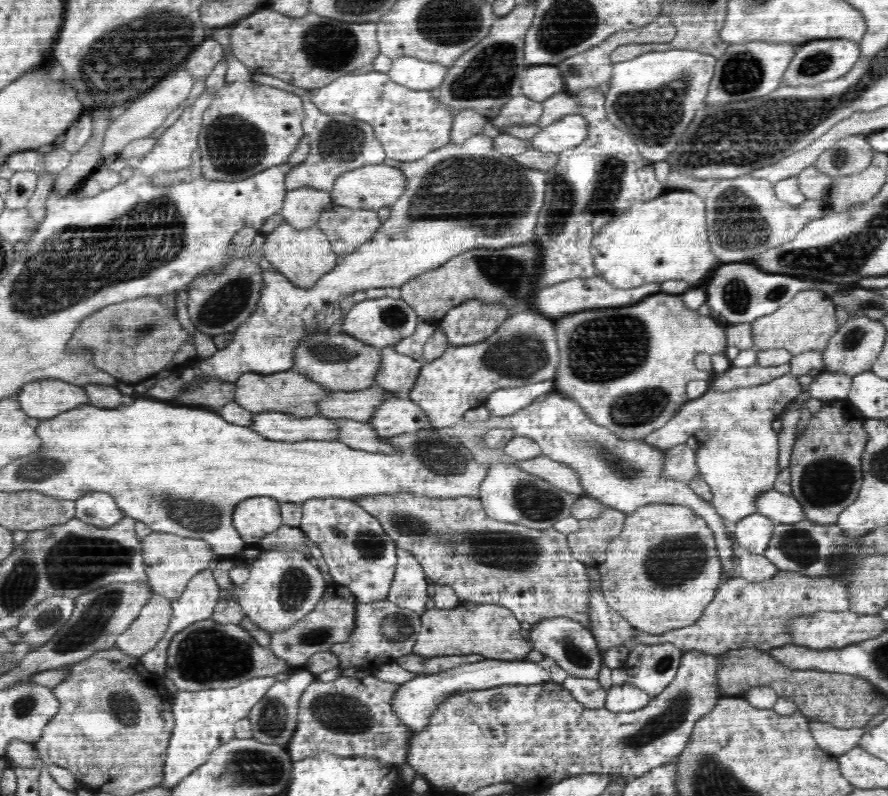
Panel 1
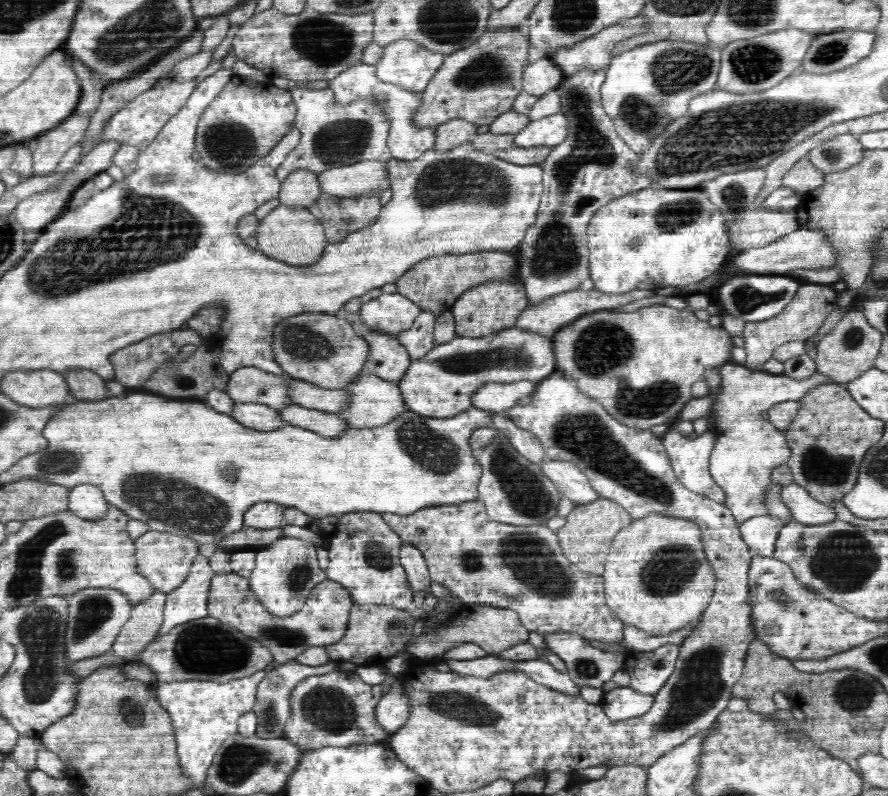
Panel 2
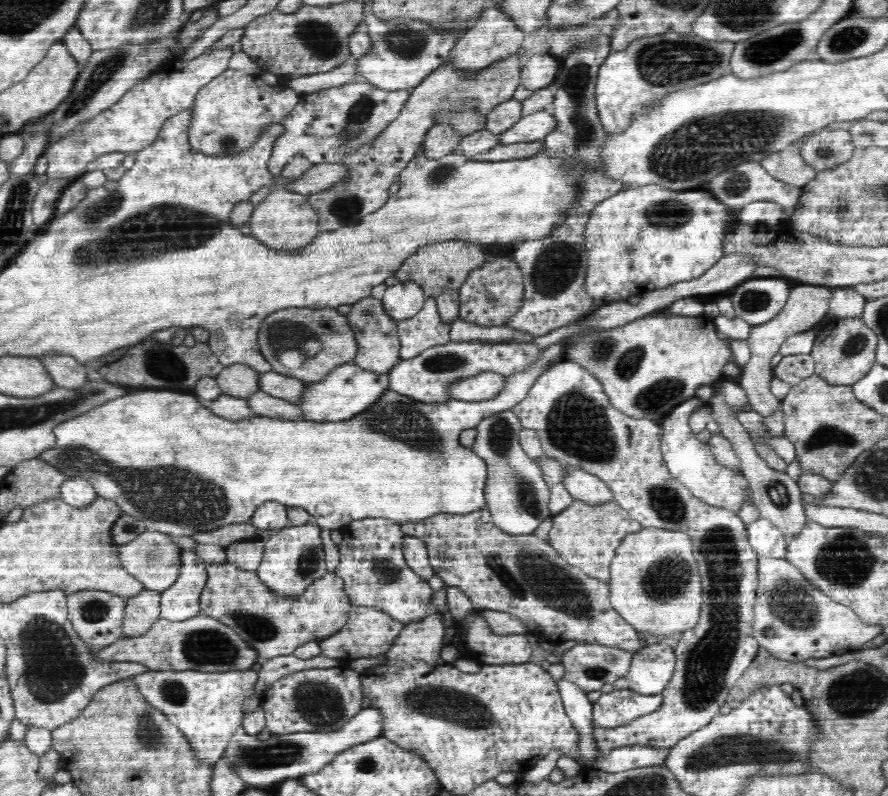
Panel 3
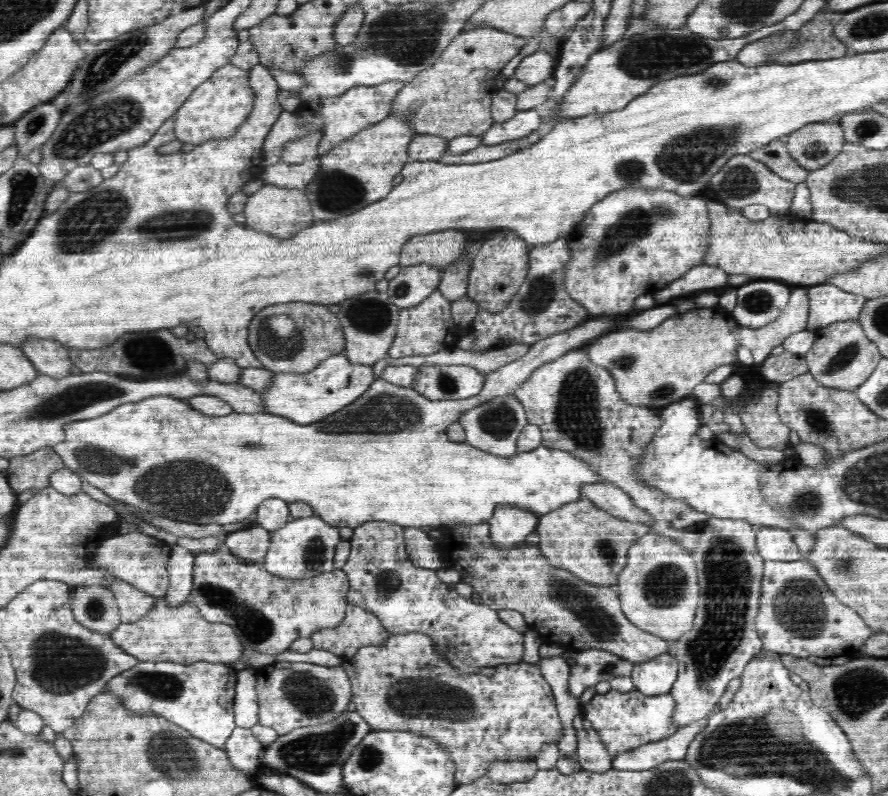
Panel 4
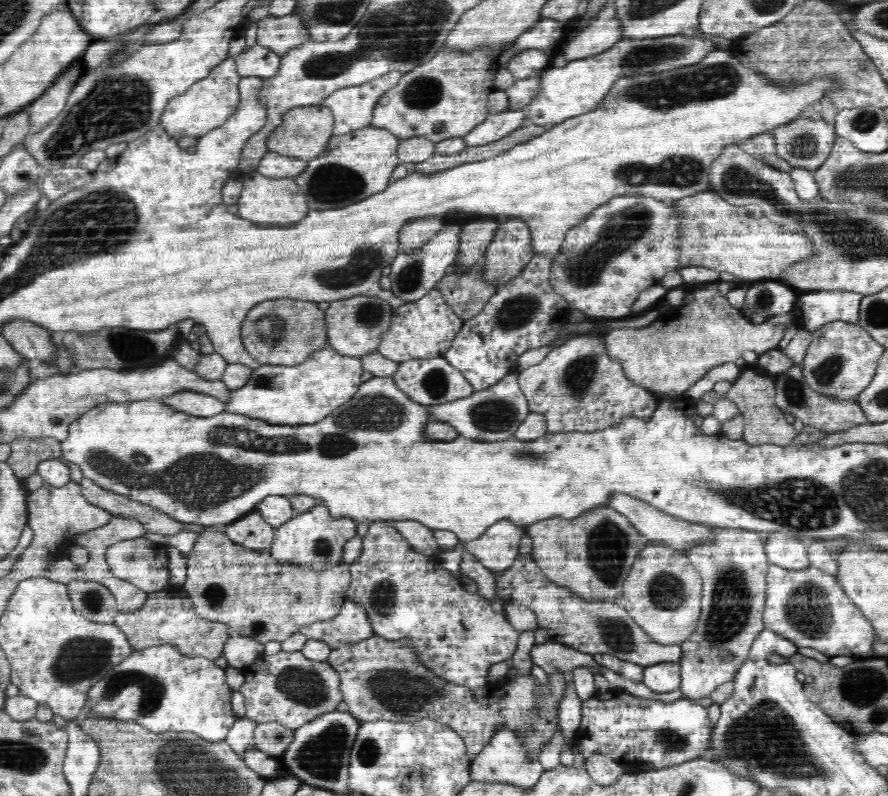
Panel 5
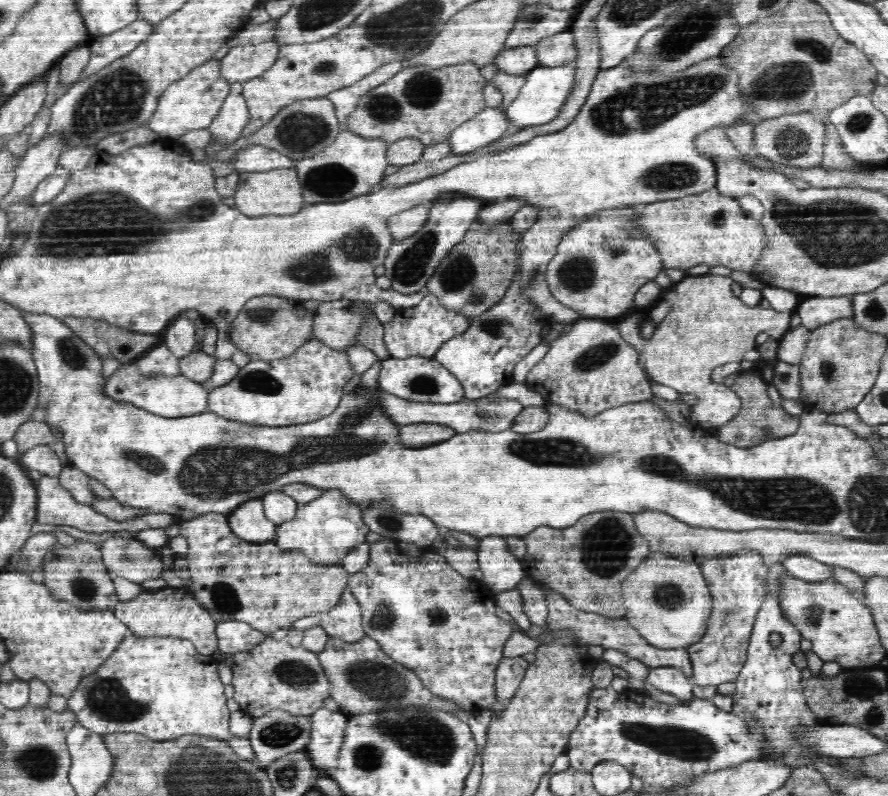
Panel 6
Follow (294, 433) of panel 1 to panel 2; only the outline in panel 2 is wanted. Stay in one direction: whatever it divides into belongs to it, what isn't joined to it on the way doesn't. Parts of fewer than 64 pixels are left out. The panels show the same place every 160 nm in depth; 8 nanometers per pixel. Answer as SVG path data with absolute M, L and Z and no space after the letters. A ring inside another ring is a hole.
M233 402L230 416L244 427L258 431L272 431L286 424L277 410L252 402Z

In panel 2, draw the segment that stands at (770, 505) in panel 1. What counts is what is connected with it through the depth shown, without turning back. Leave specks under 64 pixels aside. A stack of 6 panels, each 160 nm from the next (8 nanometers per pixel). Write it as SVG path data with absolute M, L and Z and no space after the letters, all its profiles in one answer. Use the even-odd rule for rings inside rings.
M794 482L784 487L780 499L791 512L792 521L813 525L836 519L834 508L814 501L804 488Z

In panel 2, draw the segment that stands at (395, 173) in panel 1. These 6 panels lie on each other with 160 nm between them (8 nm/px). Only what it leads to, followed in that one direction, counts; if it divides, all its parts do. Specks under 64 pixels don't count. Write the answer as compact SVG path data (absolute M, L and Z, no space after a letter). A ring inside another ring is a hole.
M360 161L351 165L337 165L317 175L317 184L322 192L342 198L356 198L358 195L376 191L382 194L390 188L386 163L382 161Z

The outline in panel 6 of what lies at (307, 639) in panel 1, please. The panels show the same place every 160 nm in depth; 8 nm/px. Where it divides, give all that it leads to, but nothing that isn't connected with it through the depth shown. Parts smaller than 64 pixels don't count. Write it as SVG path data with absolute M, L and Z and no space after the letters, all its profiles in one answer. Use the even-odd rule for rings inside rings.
M212 512L182 521L180 526L180 536L188 541L186 557L191 588L187 589L217 623L238 620L270 636L279 629L293 629L298 619L328 611L340 602L342 592L348 588L351 574L343 565L317 565L301 551L283 551L274 540L248 542L232 532L227 515Z

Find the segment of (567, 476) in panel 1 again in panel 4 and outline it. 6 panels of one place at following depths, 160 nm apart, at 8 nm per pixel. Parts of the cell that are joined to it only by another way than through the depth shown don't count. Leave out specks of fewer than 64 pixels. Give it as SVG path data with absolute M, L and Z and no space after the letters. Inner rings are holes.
M607 480L603 485L583 487L583 499L590 500L602 510L628 522L640 522L649 527L653 521L649 512L644 512L644 509L632 503L628 494Z

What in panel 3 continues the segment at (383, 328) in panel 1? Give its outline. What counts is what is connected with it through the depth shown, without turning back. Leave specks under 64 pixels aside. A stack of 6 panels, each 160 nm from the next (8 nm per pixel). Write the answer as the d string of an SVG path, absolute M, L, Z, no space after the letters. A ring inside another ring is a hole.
M409 280L387 287L381 302L387 314L396 321L400 321L418 314L425 300L426 295L424 295L422 285Z

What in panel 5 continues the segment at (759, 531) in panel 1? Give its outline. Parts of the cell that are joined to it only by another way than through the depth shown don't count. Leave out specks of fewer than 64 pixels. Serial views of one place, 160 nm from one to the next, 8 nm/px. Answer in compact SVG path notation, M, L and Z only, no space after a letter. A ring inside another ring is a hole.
M769 533L764 539L764 548L769 564L800 570L810 565L806 544L797 537L782 533Z

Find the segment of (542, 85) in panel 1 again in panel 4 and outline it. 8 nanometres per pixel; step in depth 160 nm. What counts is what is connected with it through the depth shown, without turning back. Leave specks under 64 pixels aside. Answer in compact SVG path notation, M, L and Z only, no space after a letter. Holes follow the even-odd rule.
M538 50L521 60L514 76L528 86L534 86L546 80L551 81L556 65L555 56L548 51Z

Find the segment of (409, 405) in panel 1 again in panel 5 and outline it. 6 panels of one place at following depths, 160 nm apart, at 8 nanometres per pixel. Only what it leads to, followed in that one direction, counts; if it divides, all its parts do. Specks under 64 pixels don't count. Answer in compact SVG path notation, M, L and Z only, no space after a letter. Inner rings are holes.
M330 345L320 347L297 366L257 367L244 387L230 392L225 400L225 410L273 425L295 426L320 422L357 394L364 372L360 358L339 354Z

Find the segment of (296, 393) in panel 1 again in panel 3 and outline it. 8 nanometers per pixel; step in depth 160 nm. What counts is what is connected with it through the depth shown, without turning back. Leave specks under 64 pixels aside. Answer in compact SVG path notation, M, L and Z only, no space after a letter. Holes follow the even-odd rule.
M234 364L224 367L215 380L224 395L248 400L248 396L260 391L258 376L250 366Z

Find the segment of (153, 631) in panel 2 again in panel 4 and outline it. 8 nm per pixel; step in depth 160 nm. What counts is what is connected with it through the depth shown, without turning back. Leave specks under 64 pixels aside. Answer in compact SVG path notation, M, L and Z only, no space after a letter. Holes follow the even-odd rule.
M112 580L108 589L114 593L122 623L136 622L153 608L157 597L137 589L129 582Z

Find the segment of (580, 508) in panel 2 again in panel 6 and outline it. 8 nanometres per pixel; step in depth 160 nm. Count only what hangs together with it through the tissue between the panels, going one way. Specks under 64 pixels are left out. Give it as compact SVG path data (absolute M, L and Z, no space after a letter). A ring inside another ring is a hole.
M592 513L568 528L552 530L540 527L526 537L526 554L521 562L527 574L515 589L522 597L522 610L532 624L543 626L550 616L546 594L537 584L560 594L580 612L598 613L609 620L624 618L621 586L631 572L651 553L649 544L638 532L630 513Z

